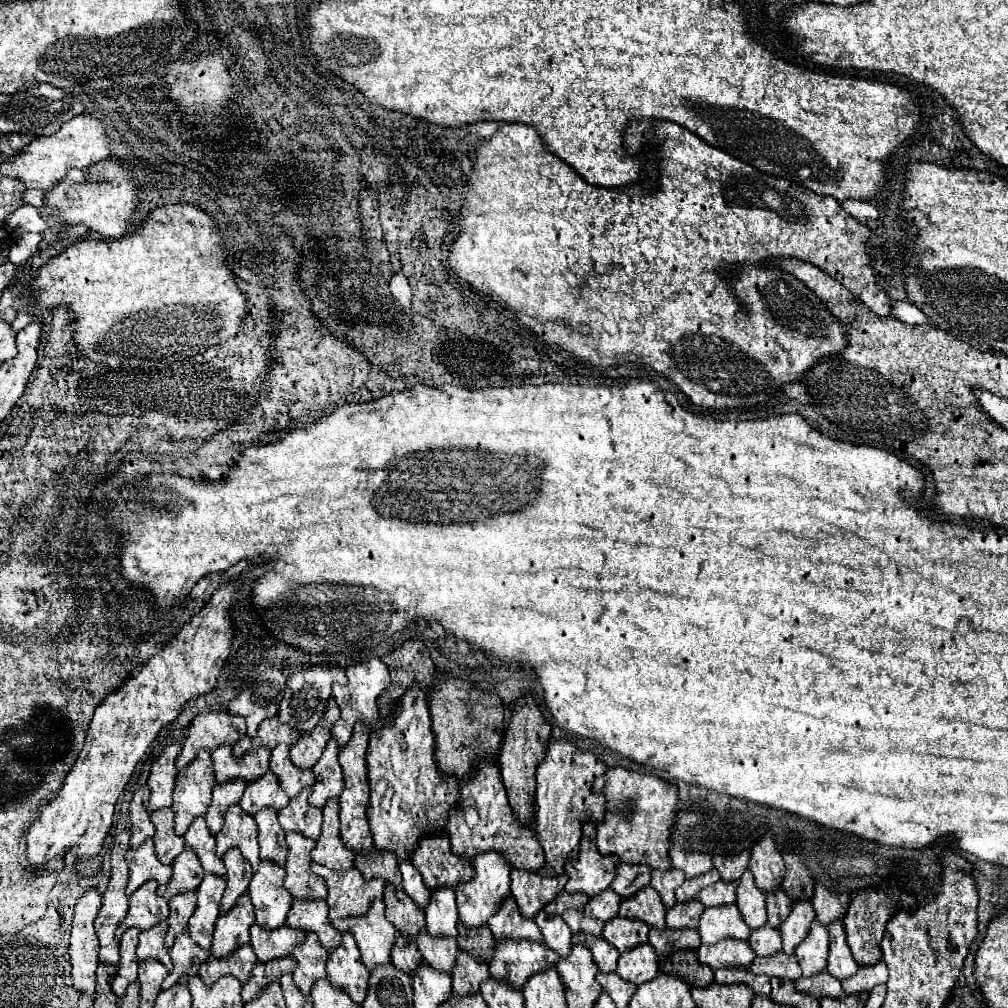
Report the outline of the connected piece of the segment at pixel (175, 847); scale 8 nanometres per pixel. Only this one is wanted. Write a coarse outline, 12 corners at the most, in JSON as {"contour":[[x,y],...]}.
{"contour":[[162,808],[150,818],[156,826],[156,856],[170,866],[184,850],[174,832],[174,810]]}

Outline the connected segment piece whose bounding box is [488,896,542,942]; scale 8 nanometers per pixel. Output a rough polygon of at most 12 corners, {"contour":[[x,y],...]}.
{"contour":[[506,898],[488,920],[496,942],[542,942],[534,920],[520,916],[514,898]]}

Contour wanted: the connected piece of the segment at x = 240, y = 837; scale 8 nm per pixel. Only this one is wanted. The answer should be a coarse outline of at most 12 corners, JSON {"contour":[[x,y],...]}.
{"contour":[[236,804],[216,836],[216,854],[238,848],[258,868],[258,830],[254,818]]}

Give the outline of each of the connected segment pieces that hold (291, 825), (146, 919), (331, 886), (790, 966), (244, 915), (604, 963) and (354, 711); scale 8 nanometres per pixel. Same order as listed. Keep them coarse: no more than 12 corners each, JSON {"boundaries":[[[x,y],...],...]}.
{"boundaries":[[[308,786],[278,812],[284,832],[320,834],[322,810],[308,804]],[[146,882],[130,896],[116,930],[148,930],[168,918],[168,902]],[[352,868],[312,872],[328,888],[328,920],[364,916],[384,882]],[[784,952],[770,958],[756,956],[750,966],[752,974],[802,978],[794,956]],[[248,894],[218,918],[210,952],[226,958],[250,944],[254,906]],[[574,934],[586,946],[602,972],[614,972],[620,952],[604,938]],[[380,658],[346,668],[334,686],[342,712],[332,728],[340,750],[356,722],[378,730],[378,696],[390,686]]]}

